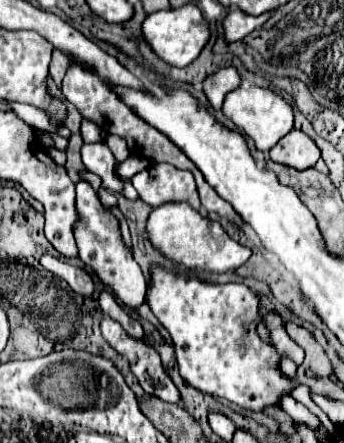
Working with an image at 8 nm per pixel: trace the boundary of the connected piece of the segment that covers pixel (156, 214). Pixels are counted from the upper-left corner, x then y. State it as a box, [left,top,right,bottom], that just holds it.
[147,202,251,272]

